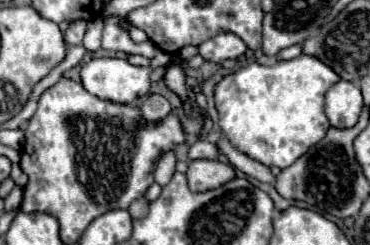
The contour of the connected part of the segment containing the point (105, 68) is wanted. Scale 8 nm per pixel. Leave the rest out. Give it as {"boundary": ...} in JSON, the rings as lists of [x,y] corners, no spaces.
{"boundary":[[[160,51],[151,59],[149,67],[135,67],[125,59],[93,59],[81,67],[81,83],[91,95],[99,99],[109,99],[115,103],[135,103],[149,93],[150,75],[156,66],[168,64],[170,60],[171,55],[164,51]]]}

